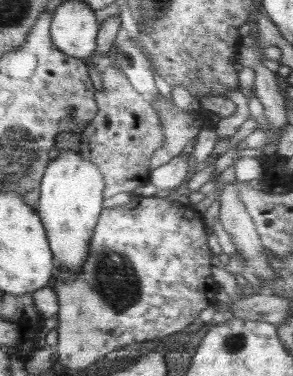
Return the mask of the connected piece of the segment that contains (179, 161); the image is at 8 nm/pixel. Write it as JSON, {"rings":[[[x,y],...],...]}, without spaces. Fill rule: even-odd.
{"rings":[[[188,148],[178,154],[174,160],[168,161],[148,171],[148,181],[154,184],[158,195],[170,193],[173,188],[183,184],[188,172]]]}

